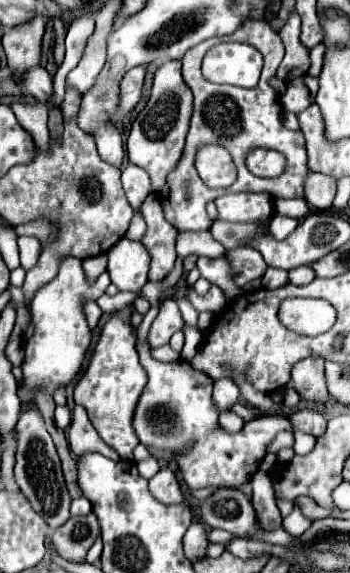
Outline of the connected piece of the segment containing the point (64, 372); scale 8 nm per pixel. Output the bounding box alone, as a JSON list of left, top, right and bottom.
[17,257,109,407]

